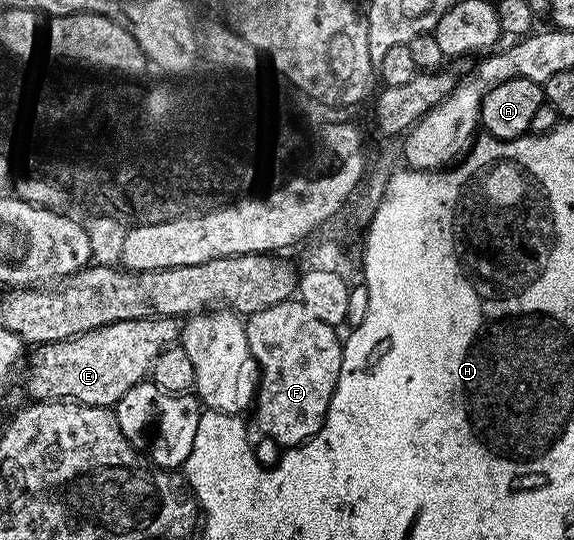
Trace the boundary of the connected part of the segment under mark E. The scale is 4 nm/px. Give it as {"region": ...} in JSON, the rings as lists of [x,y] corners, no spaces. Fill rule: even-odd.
{"region":[[[141,317],[137,321],[120,321],[119,323],[111,323],[103,326],[102,329],[92,329],[86,333],[80,333],[77,337],[71,337],[67,341],[53,341],[50,345],[36,346],[28,354],[27,366],[29,365],[29,378],[25,381],[25,389],[30,393],[33,401],[77,401],[81,405],[103,405],[106,407],[116,406],[119,399],[123,399],[123,395],[127,395],[127,391],[131,391],[131,387],[140,385],[142,381],[150,376],[153,361],[159,354],[169,346],[178,344],[181,336],[182,326],[176,317]]]}

